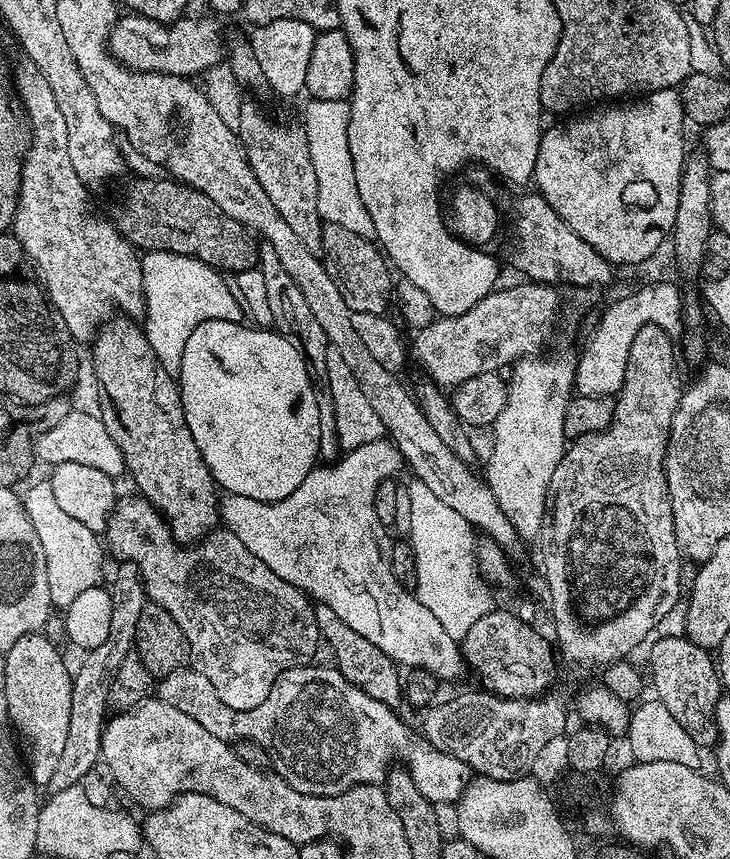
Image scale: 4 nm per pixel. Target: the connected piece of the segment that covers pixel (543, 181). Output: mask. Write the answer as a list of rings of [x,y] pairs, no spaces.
[[[663,88],[657,92],[641,95],[637,100],[640,100],[637,104],[620,102],[617,103],[620,104],[617,108],[604,106],[601,107],[604,108],[601,112],[588,112],[585,116],[573,115],[571,118],[561,119],[564,120],[561,124],[552,124],[549,128],[547,125],[540,133],[540,145],[536,155],[535,191],[544,196],[546,202],[550,202],[550,206],[554,206],[554,210],[562,218],[562,222],[566,222],[566,226],[570,226],[570,230],[574,230],[574,234],[578,234],[578,238],[590,242],[590,246],[594,246],[594,250],[598,250],[598,254],[605,256],[614,266],[640,264],[643,260],[650,259],[663,244],[665,247],[674,226],[674,214],[678,214],[680,175],[684,169],[684,161],[686,159],[686,151],[684,152],[684,124],[686,125],[686,117],[679,91],[674,88]]]

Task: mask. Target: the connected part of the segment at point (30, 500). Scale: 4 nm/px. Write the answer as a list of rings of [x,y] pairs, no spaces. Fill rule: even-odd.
[[[51,486],[28,488],[22,492],[22,499],[26,514],[34,522],[35,532],[40,535],[42,550],[48,553],[48,581],[52,593],[75,594],[97,587],[96,576],[103,574],[104,556],[106,557],[105,549],[96,545],[97,537],[81,528],[78,522],[70,518],[70,514],[62,514],[62,510],[54,502],[54,490]]]

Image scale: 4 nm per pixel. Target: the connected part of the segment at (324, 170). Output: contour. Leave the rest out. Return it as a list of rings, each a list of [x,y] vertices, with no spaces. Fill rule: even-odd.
[[[334,98],[309,99],[307,103],[302,127],[306,146],[310,150],[310,162],[318,177],[318,214],[321,221],[324,224],[342,226],[342,230],[354,230],[361,234],[374,233],[374,222],[370,222],[366,202],[362,202],[362,194],[358,194],[358,181],[354,178],[354,158],[350,158],[348,131],[351,103]]]

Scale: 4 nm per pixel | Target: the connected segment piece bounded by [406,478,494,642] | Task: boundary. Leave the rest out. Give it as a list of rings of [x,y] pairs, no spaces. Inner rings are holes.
[[[412,478],[406,484],[410,492],[410,530],[407,543],[411,544],[414,562],[417,564],[417,588],[415,594],[442,622],[446,634],[450,634],[458,642],[463,641],[465,634],[486,613],[493,611],[493,589],[481,576],[476,565],[477,533],[472,524],[462,518],[446,502],[442,502],[430,491],[426,482]]]

